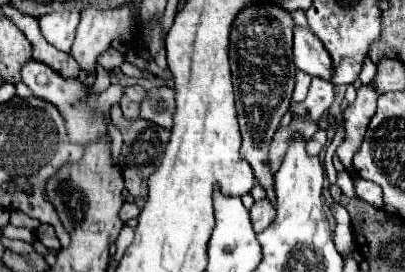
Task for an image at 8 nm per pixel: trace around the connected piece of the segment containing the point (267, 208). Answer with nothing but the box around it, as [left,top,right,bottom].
[251,199,275,233]

